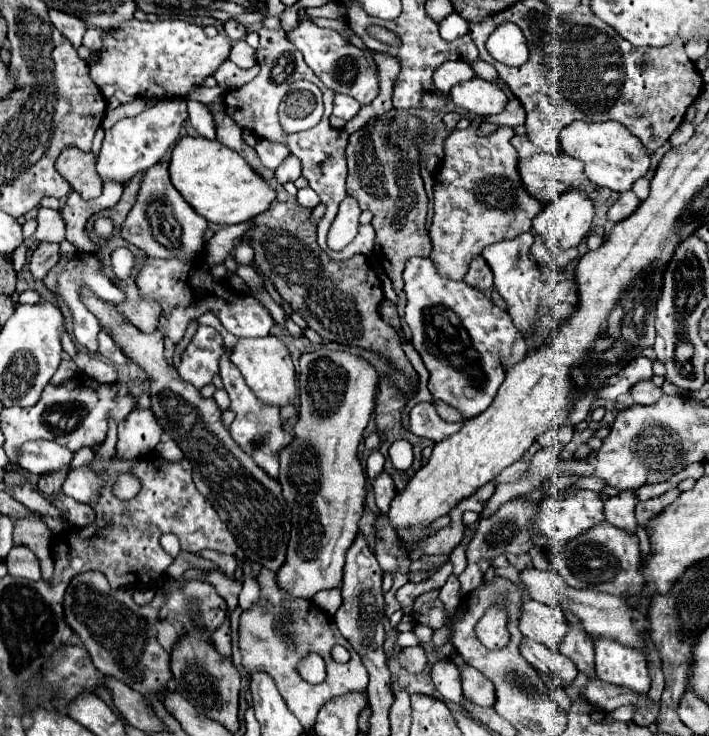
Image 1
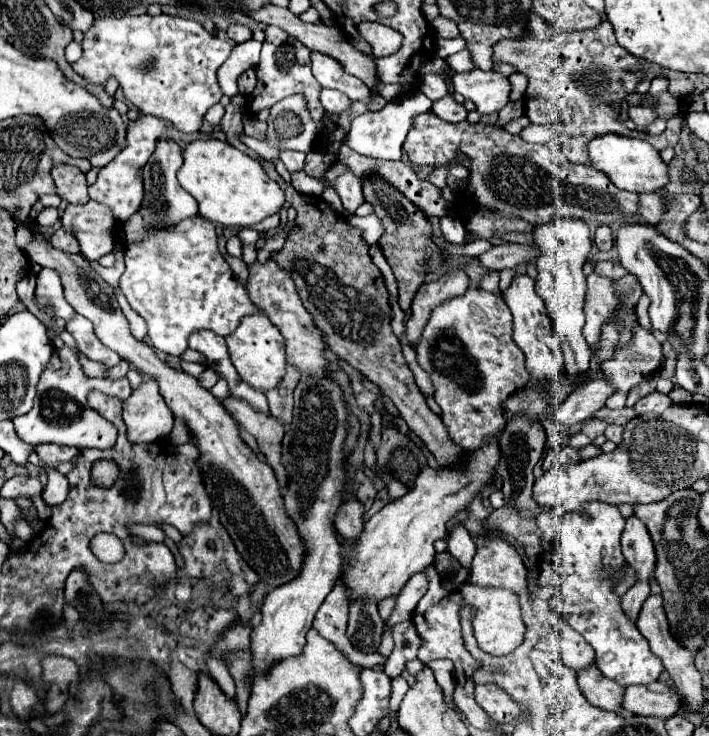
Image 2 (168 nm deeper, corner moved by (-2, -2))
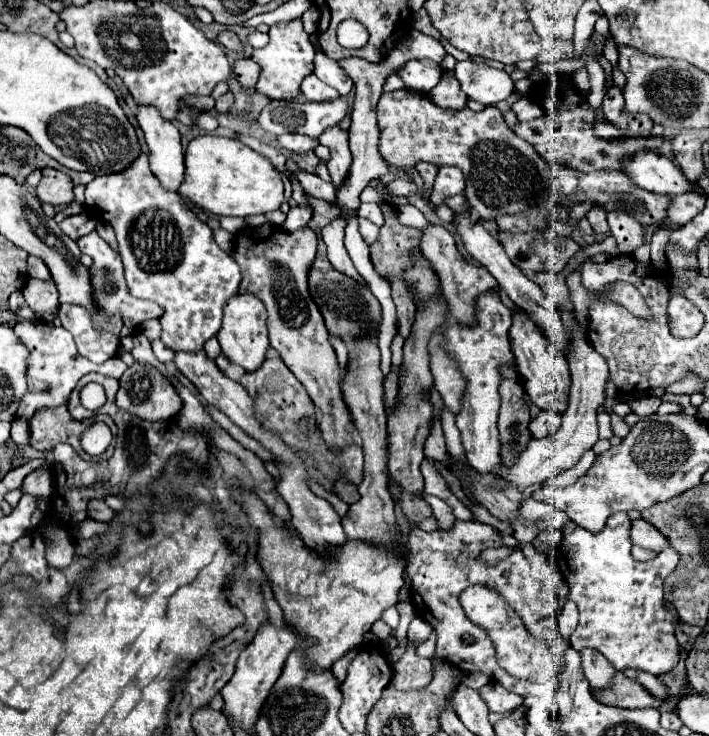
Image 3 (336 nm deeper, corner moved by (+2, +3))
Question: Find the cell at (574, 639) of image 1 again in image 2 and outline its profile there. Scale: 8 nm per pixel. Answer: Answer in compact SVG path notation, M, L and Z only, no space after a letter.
M595 665L585 671L579 671L577 679L579 679L579 687L589 703L595 703L597 707L607 709L607 711L619 711L619 709L625 711L625 707L621 707L625 687L607 679Z

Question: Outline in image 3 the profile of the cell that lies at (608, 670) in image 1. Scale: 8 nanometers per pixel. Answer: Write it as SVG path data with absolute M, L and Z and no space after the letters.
M617 512L609 516L605 528L599 532L587 532L581 526L571 522L569 526L563 528L563 540L553 554L553 562L557 564L561 576L569 584L567 600L573 600L579 608L579 624L575 632L571 634L571 646L575 650L583 650L583 648L599 650L613 664L617 672L635 668L635 670L661 676L673 670L679 662L679 644L673 634L675 632L673 616L663 608L663 580L677 566L679 554L667 548L649 562L633 560L631 542L629 542L629 526L631 526L631 520L625 512Z

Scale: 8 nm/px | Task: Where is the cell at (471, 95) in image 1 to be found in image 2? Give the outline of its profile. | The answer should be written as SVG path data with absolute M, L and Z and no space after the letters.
M471 69L467 73L453 75L453 87L465 99L471 99L477 105L481 115L499 111L509 103L511 83L497 71Z

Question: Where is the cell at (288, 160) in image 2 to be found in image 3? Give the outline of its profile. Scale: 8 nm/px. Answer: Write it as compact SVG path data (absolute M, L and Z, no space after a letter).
M283 134L283 136L277 136L275 140L275 146L279 146L285 152L309 152L317 144L319 144L317 140L303 138L301 134Z

